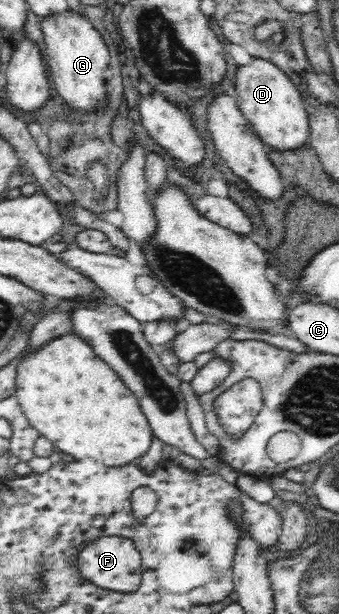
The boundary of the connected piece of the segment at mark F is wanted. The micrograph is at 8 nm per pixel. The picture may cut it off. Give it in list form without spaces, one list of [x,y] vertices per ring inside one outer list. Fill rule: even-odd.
[[[124,536],[89,537],[74,548],[70,560],[73,560],[74,574],[81,583],[117,592],[131,592],[140,586],[142,555],[134,542]]]

